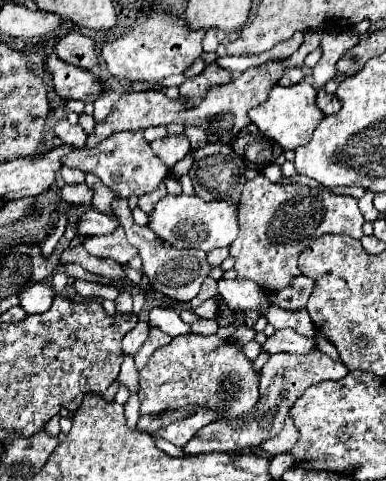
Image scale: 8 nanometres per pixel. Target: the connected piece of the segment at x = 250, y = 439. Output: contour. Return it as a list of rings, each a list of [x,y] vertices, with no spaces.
[[[314,351],[308,355],[292,355],[292,353],[274,353],[270,355],[268,363],[260,371],[260,399],[256,403],[256,409],[246,415],[242,421],[214,421],[202,427],[182,451],[186,455],[196,455],[196,453],[212,453],[212,451],[222,451],[222,453],[232,453],[238,449],[254,449],[260,447],[262,441],[278,435],[282,431],[284,421],[288,417],[290,407],[294,401],[314,383],[326,381],[326,379],[342,379],[348,373],[348,369],[340,361],[332,361],[328,355],[322,351]]]

